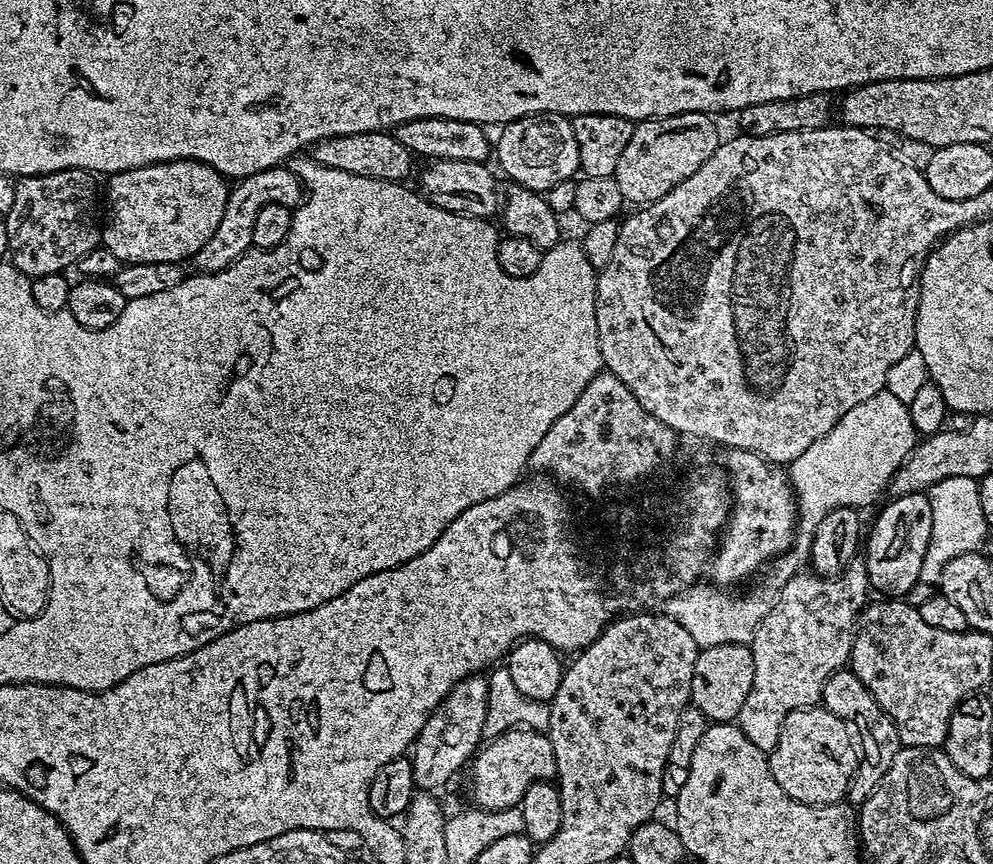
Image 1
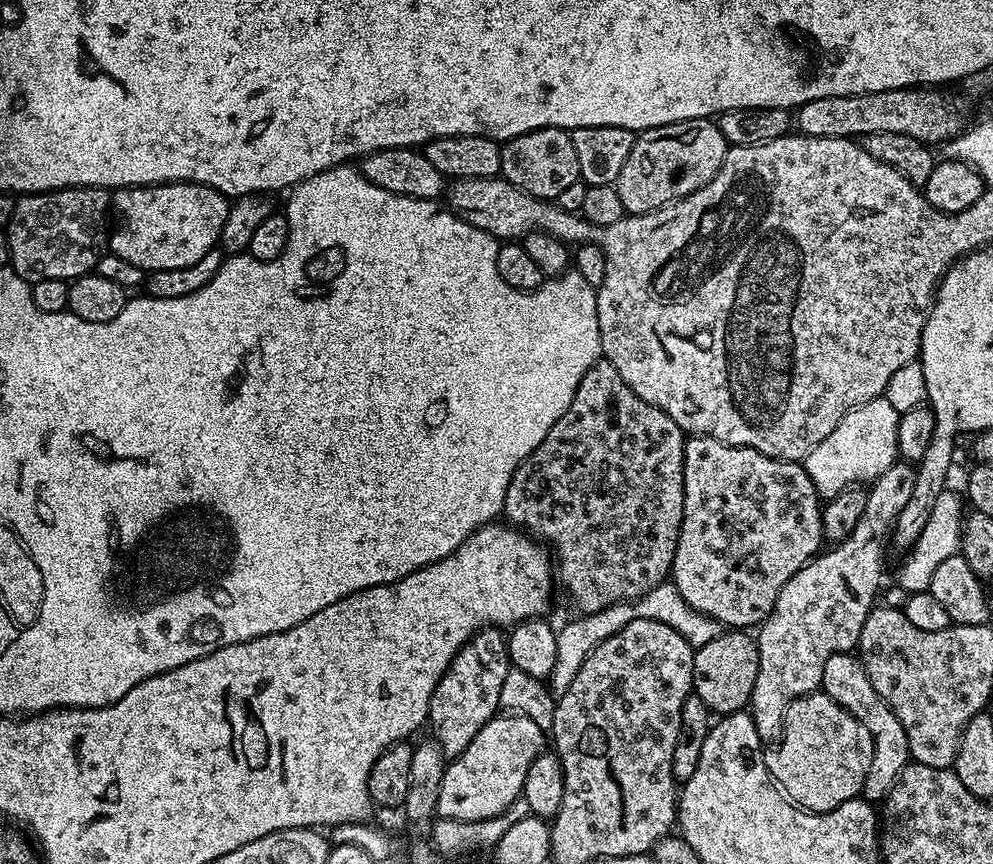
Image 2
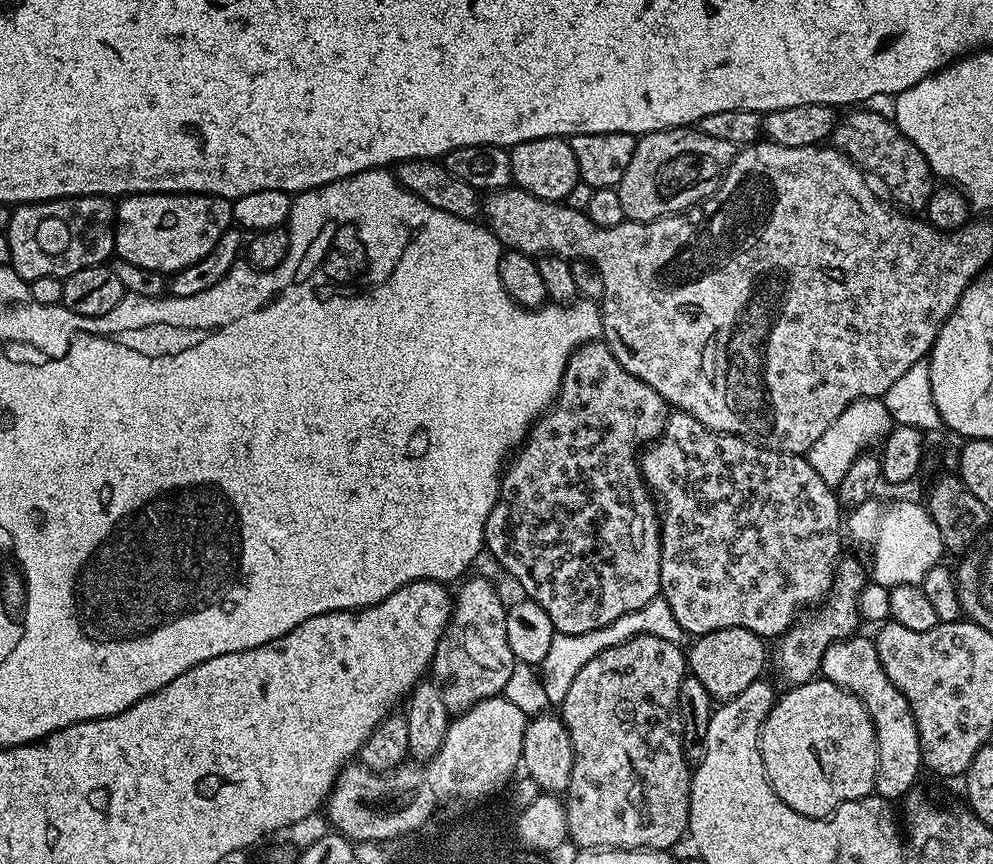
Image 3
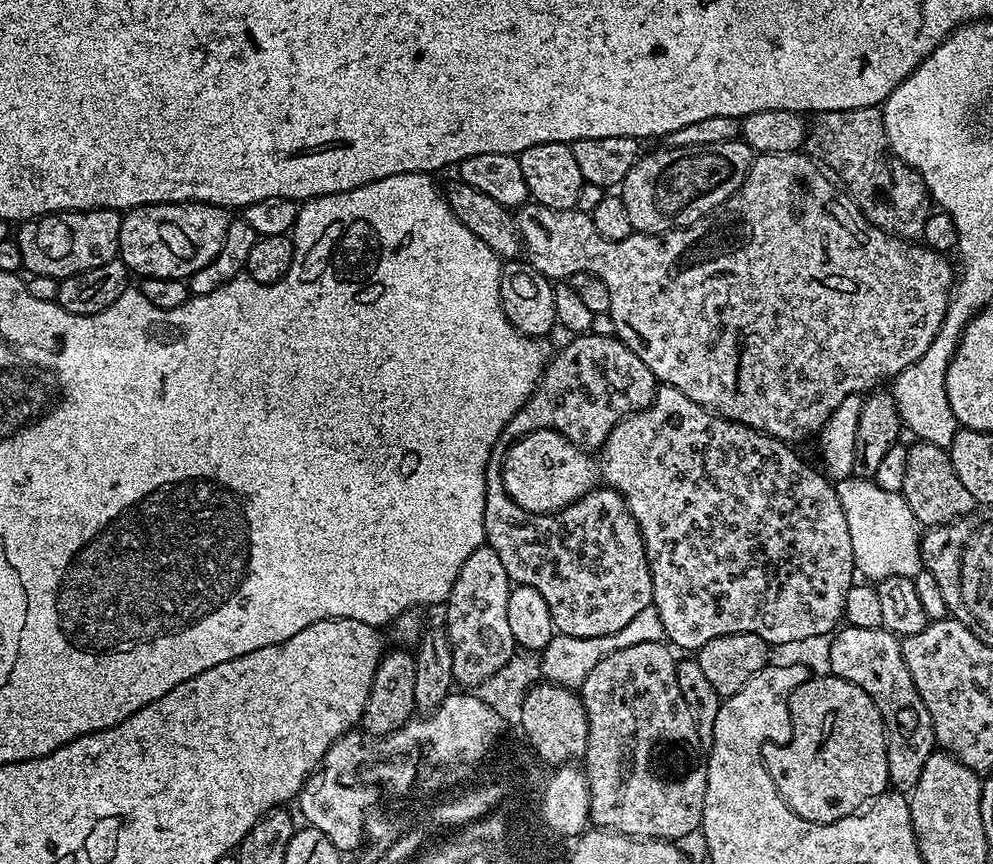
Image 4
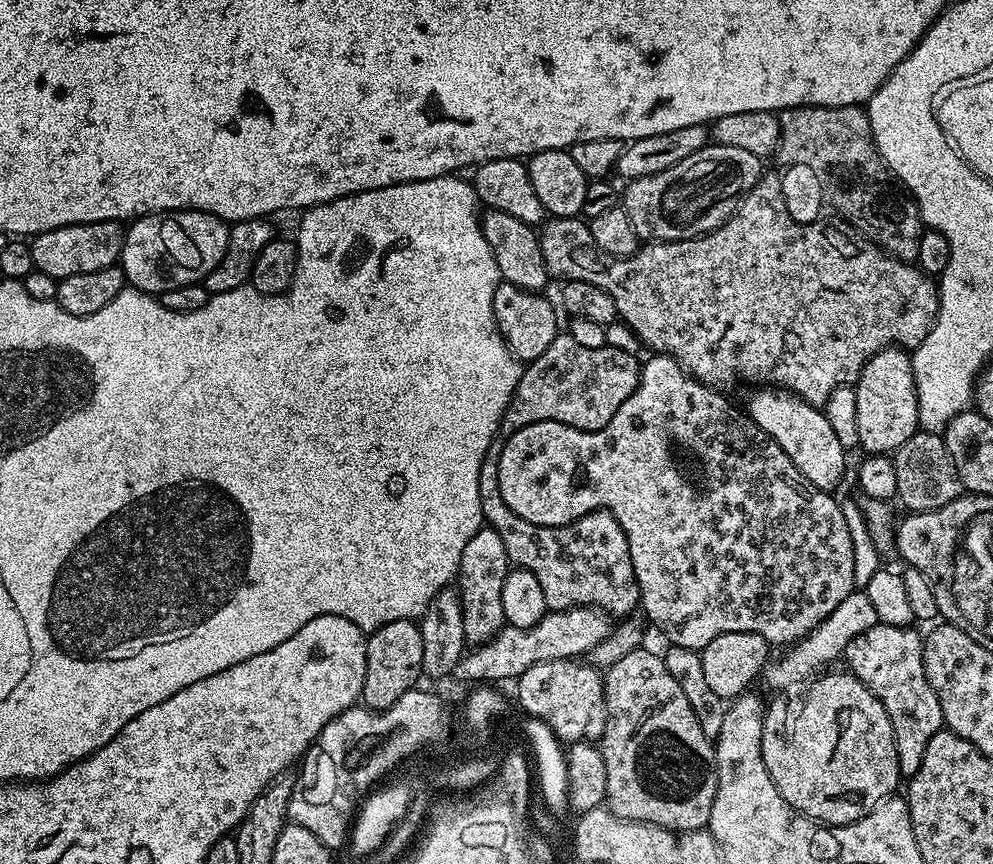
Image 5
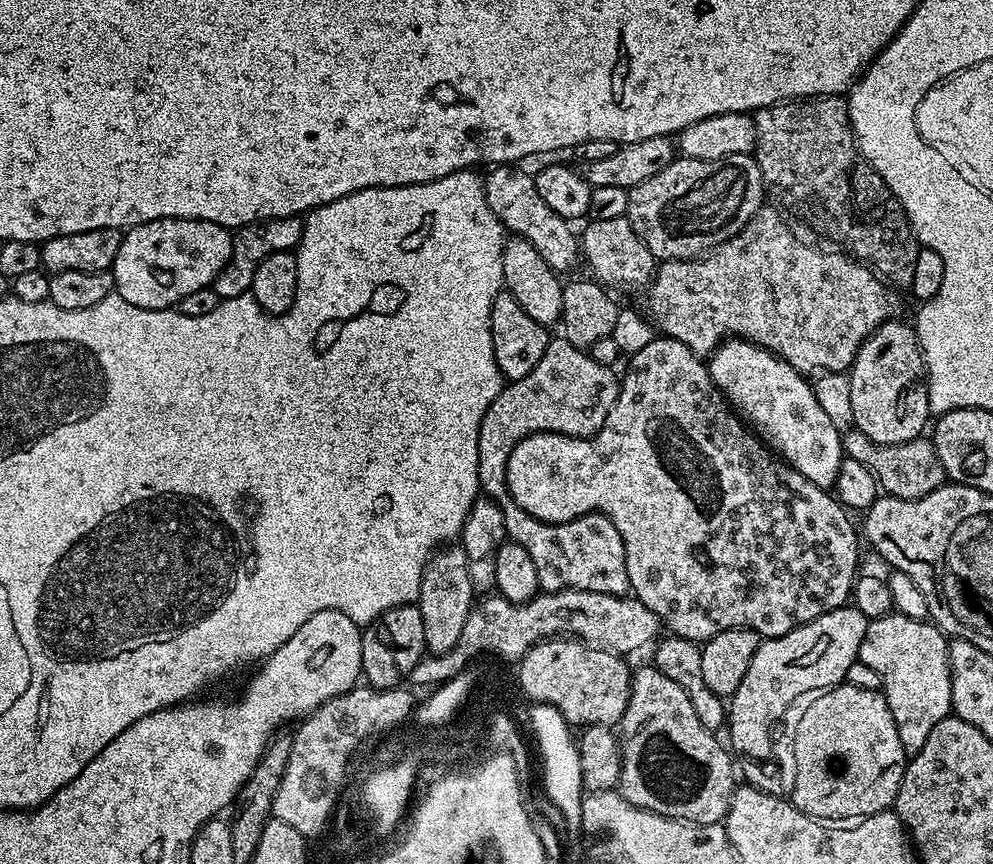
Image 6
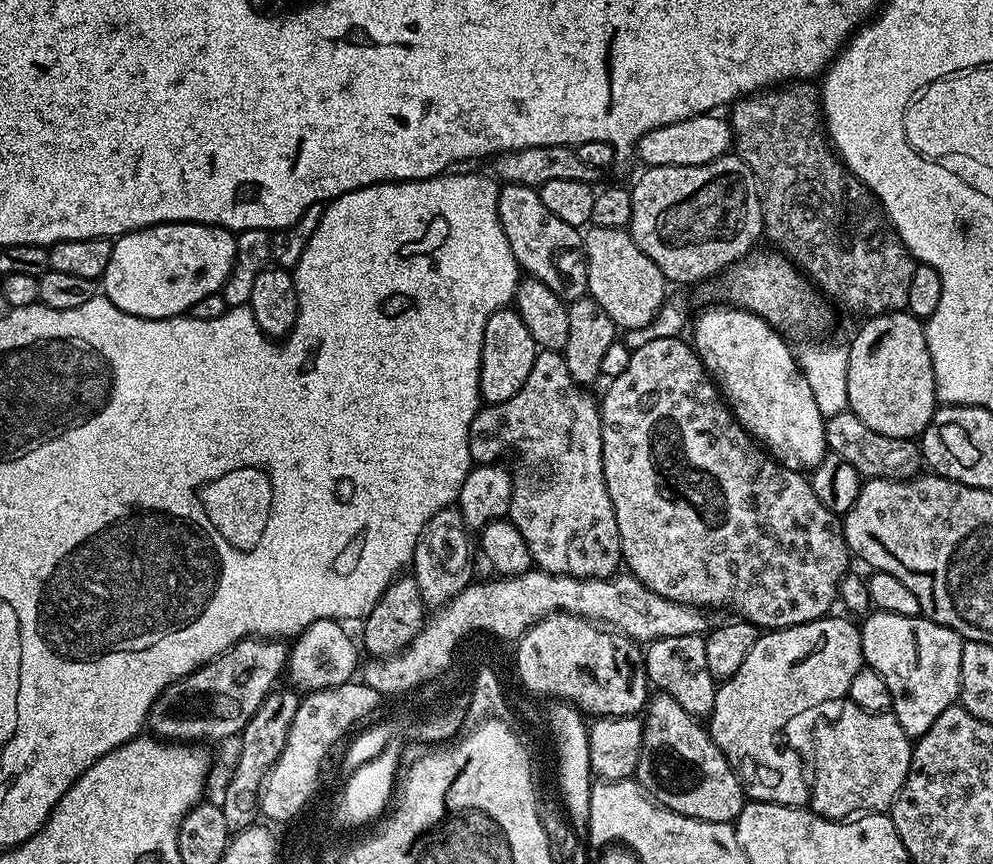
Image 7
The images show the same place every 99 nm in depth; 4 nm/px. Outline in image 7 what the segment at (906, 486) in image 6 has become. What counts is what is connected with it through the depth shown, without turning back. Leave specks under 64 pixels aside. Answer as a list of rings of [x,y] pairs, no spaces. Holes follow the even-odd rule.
[[[852,411],[829,417],[825,421],[829,451],[844,459],[864,478],[910,480],[922,472],[922,453],[912,440],[892,439],[866,426]]]

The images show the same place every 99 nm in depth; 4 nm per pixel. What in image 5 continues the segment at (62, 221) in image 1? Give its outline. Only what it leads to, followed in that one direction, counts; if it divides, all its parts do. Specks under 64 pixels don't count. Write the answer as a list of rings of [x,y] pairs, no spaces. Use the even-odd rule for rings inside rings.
[[[118,220],[89,224],[67,224],[58,230],[41,232],[31,241],[35,271],[45,272],[58,282],[74,274],[90,274],[90,270],[106,270],[119,261],[124,245],[125,225]]]

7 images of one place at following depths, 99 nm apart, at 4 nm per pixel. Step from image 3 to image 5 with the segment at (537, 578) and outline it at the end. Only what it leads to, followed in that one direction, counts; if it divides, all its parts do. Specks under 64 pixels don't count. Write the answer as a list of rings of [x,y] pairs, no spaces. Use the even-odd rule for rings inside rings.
[[[557,334],[554,342],[550,342],[550,347],[543,354],[538,354],[538,358],[531,361],[521,371],[520,381],[510,398],[510,402],[504,411],[504,417],[500,420],[500,432],[511,434],[517,432],[522,426],[542,422],[543,420],[553,420],[562,422],[566,426],[574,426],[578,430],[593,432],[602,430],[618,414],[618,406],[634,394],[634,390],[640,381],[641,361],[626,350],[603,347],[591,348],[582,346],[574,342],[574,338],[567,334]],[[492,454],[482,462],[478,494],[484,524],[498,532],[509,561],[538,578],[538,586],[542,586],[546,606],[551,611],[600,608],[613,618],[628,618],[632,611],[637,611],[640,591],[630,562],[630,546],[622,526],[609,512],[591,512],[557,528],[539,528],[526,522],[526,518],[518,518],[518,514],[511,512],[500,497],[496,456]]]

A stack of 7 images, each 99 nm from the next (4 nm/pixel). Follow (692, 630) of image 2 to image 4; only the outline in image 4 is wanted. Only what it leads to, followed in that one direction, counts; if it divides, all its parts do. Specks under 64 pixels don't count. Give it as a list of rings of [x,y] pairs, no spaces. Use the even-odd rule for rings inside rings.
[[[654,607],[642,610],[622,626],[622,630],[614,630],[614,634],[602,634],[598,638],[574,638],[573,636],[553,635],[552,640],[539,653],[541,677],[549,684],[560,684],[563,688],[579,689],[580,684],[606,658],[606,654],[614,654],[614,650],[622,650],[626,646],[638,646],[638,642],[661,642],[665,639],[662,618],[658,618],[658,610]]]

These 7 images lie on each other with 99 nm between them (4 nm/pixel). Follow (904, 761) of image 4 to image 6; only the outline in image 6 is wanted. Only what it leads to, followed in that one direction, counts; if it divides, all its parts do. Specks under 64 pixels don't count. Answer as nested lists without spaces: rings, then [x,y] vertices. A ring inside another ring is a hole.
[[[889,614],[868,621],[858,660],[884,683],[882,691],[890,706],[890,714],[894,714],[898,738],[902,738],[905,753],[915,754],[922,750],[922,746],[926,746],[926,738],[930,738],[930,730],[934,730],[934,726],[938,726],[938,722],[942,722],[942,718],[946,718],[952,712],[952,674],[948,670],[948,646],[949,641],[945,633],[928,620]]]

